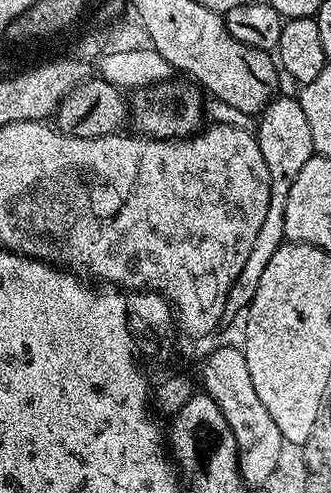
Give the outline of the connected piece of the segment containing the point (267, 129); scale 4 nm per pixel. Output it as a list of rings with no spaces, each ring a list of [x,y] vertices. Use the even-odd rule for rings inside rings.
[[[274,97],[265,106],[256,124],[257,144],[263,153],[263,161],[267,161],[271,201],[267,205],[267,217],[263,217],[263,226],[255,236],[255,249],[251,249],[239,277],[235,277],[235,285],[231,285],[229,290],[225,306],[225,319],[229,321],[237,314],[240,316],[248,308],[249,303],[255,297],[255,289],[259,289],[259,281],[267,269],[267,264],[271,262],[275,249],[279,249],[281,244],[286,242],[283,212],[287,209],[287,193],[291,193],[291,185],[295,185],[295,177],[299,177],[303,165],[307,165],[307,161],[315,153],[311,141],[311,125],[307,125],[307,113],[303,113],[300,98],[281,98]]]

